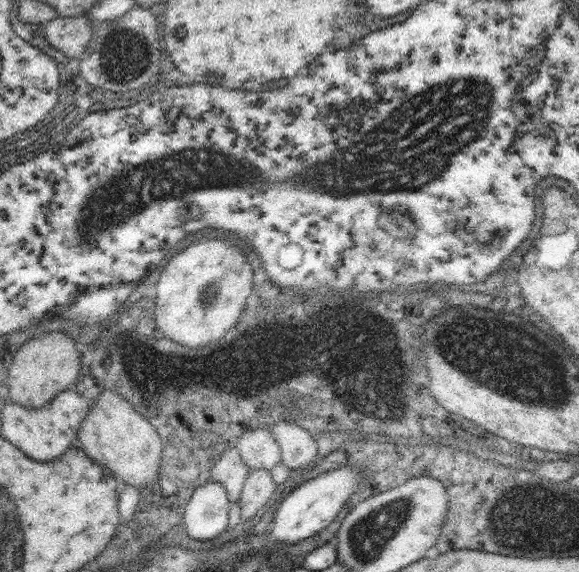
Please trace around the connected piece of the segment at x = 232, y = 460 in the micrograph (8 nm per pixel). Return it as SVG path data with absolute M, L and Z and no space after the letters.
M230 448L230 450L222 452L218 462L212 466L210 482L220 484L226 490L228 504L234 506L240 500L240 492L242 492L242 486L244 486L248 474L250 474L250 468L242 462L238 450Z

